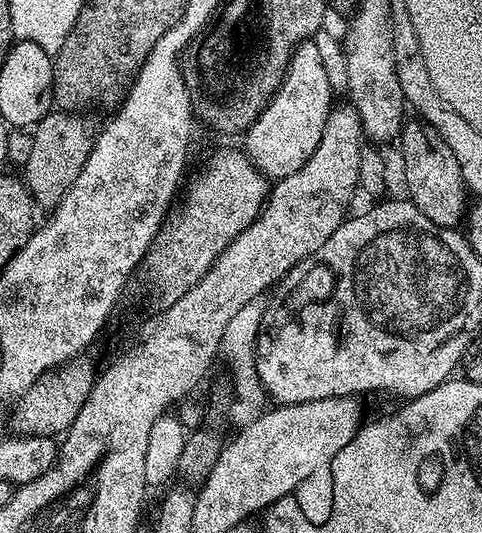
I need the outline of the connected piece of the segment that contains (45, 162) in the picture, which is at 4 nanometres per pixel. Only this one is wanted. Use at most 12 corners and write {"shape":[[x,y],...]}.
{"shape":[[75,111],[36,123],[21,180],[40,210],[81,175],[97,125]]}

